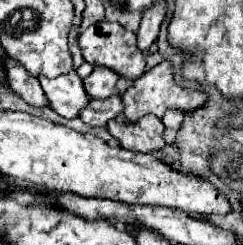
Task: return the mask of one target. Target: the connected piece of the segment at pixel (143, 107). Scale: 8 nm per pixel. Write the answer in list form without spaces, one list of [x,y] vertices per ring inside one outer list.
[[[162,61],[160,65],[148,69],[142,77],[138,77],[132,87],[128,87],[128,91],[122,95],[124,99],[124,115],[128,117],[128,121],[138,121],[140,117],[152,113],[156,117],[162,117],[164,111],[168,107],[178,107],[182,111],[190,111],[190,109],[198,109],[206,103],[208,95],[200,89],[186,89],[186,87],[180,87],[176,81],[174,81],[174,75],[172,75],[172,63],[168,61]]]

